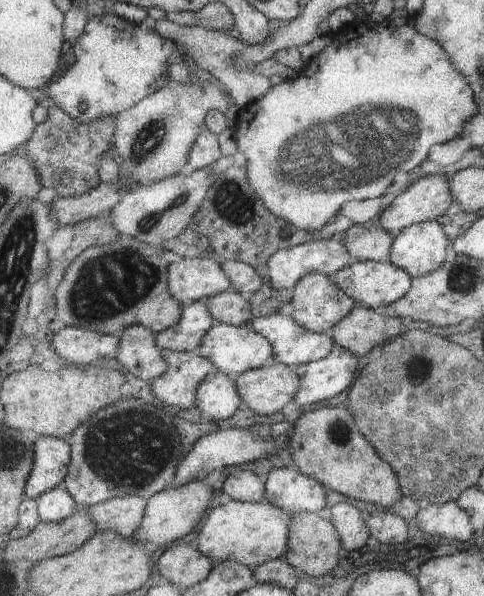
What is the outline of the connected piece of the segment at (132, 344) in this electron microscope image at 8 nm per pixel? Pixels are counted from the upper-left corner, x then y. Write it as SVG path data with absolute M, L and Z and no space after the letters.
M131 325L119 336L120 352L116 361L137 380L152 382L168 369L168 362L156 342L156 336L145 325Z

